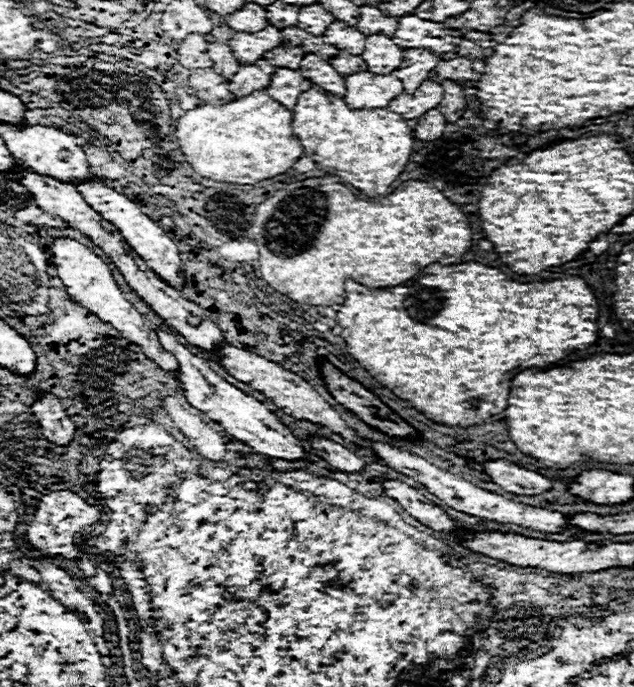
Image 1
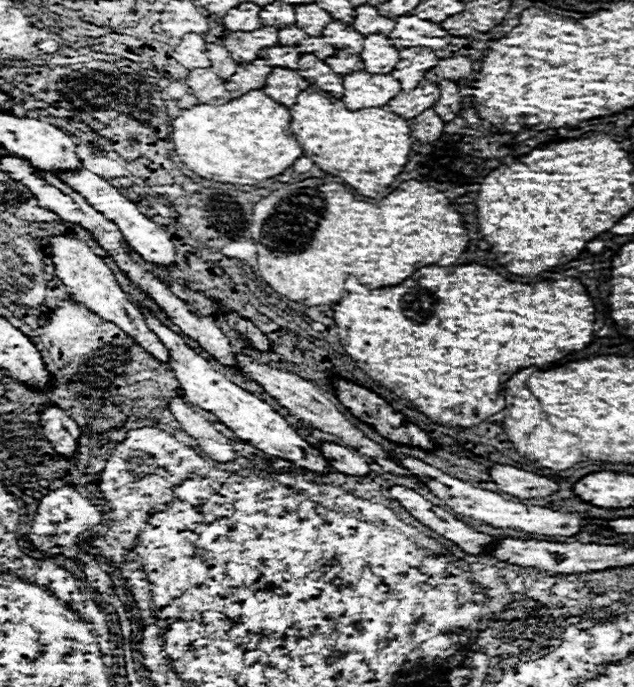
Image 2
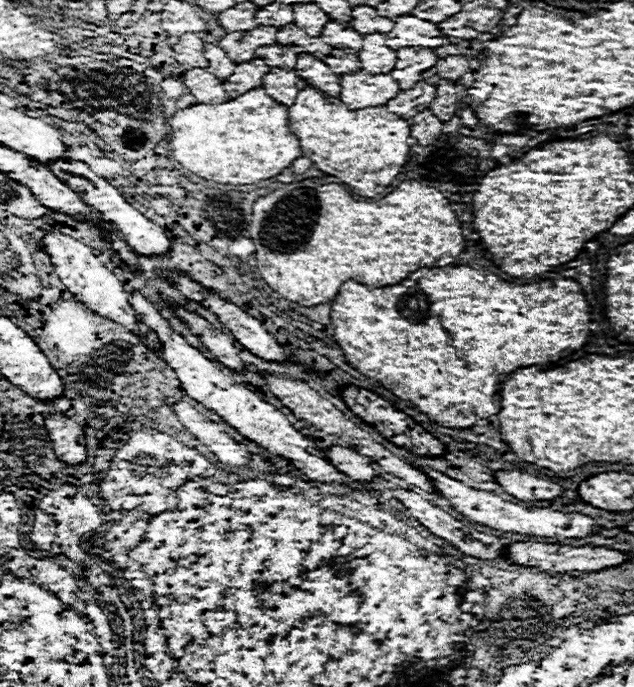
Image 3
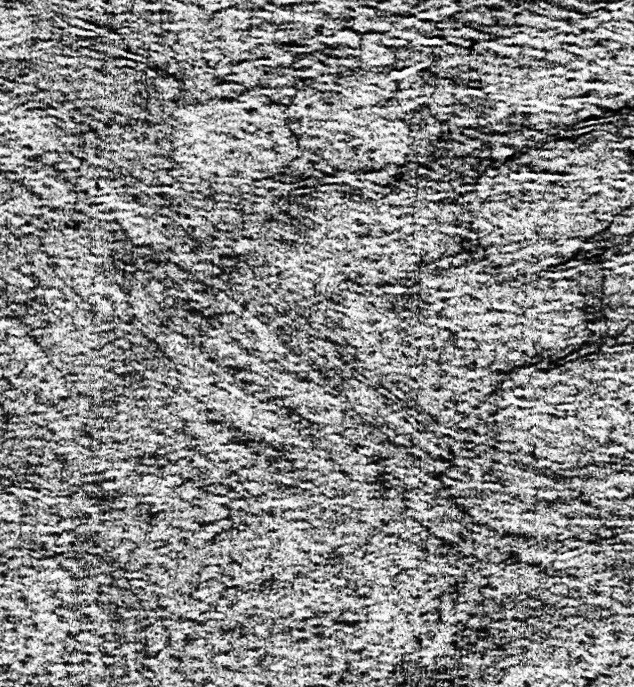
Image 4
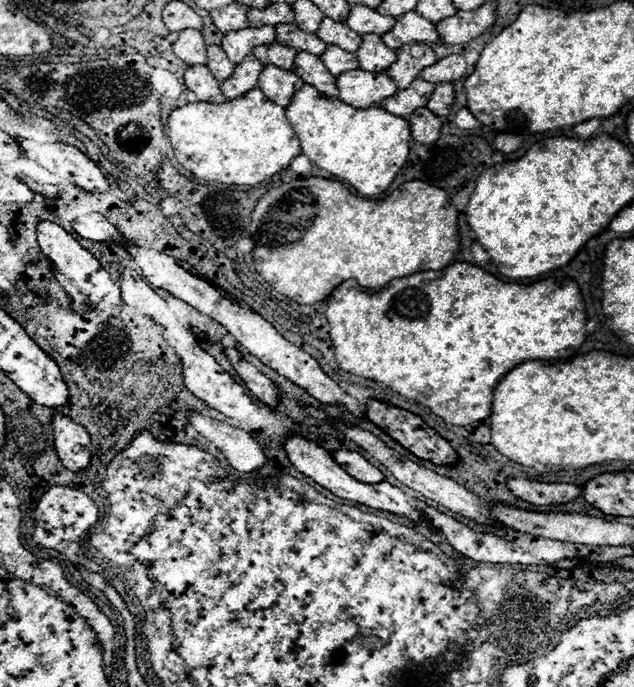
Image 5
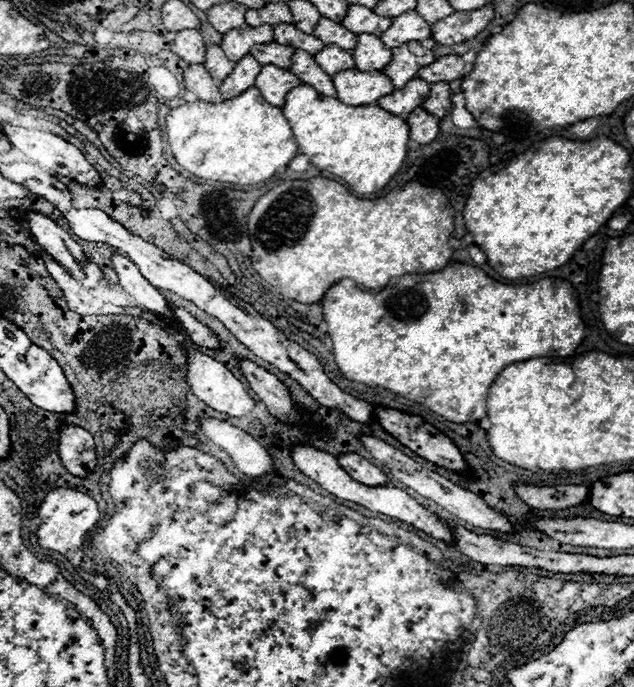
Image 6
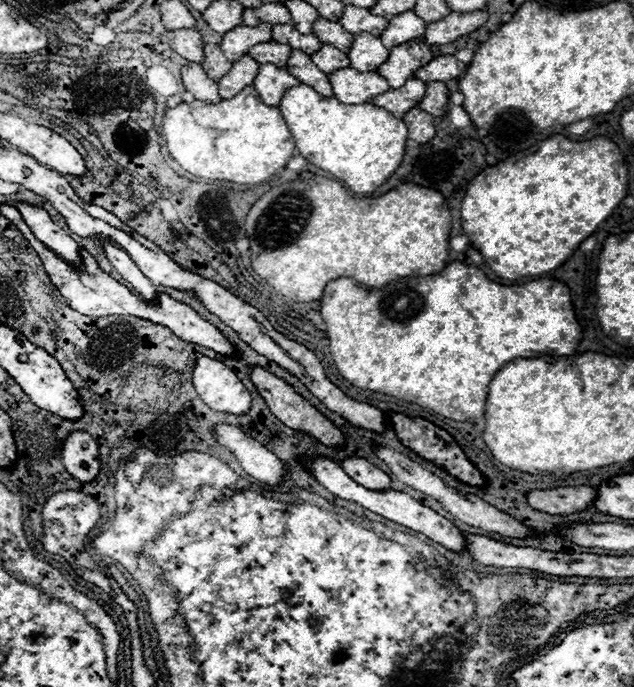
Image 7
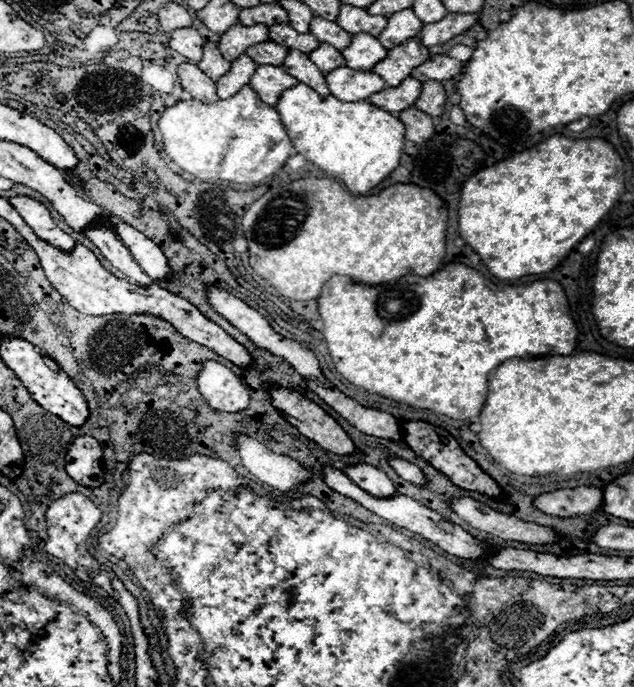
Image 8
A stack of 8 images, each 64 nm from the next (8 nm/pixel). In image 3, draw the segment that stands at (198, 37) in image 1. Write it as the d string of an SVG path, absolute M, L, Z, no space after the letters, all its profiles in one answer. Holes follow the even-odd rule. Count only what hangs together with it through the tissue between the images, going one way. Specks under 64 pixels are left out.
M186 32L178 38L178 42L172 46L172 58L176 58L180 64L190 68L206 68L208 60L204 58L204 40L200 34Z

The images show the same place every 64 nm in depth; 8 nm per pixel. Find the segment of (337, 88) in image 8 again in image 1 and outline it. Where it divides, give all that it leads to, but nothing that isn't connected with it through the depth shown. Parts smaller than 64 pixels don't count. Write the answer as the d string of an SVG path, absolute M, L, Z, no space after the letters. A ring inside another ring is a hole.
M356 72L344 78L346 96L344 102L352 110L362 108L386 108L392 98L402 92L402 82L392 74L378 75L372 72Z

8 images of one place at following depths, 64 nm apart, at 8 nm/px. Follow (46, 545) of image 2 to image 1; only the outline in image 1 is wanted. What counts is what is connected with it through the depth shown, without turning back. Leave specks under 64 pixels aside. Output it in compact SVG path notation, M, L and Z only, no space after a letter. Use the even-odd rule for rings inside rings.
M56 490L56 492L42 496L38 510L34 514L34 520L30 522L30 528L26 532L26 538L36 550L46 552L46 554L62 554L62 546L71 546L70 555L62 556L74 559L77 558L77 545L72 540L74 534L80 532L84 526L90 526L96 522L100 522L100 512L94 506L90 506L84 498L80 498L72 490Z

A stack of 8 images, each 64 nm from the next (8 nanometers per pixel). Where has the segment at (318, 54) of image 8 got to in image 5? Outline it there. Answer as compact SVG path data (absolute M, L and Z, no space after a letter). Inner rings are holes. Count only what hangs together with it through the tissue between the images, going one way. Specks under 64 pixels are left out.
M326 46L326 52L320 56L320 60L330 70L332 76L358 68L358 58L354 54L342 52L340 48L334 48L334 46Z

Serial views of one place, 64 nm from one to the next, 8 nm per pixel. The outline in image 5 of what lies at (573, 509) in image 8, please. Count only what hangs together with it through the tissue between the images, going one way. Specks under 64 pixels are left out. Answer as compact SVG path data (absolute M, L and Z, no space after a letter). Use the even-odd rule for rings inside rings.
M524 478L510 480L508 488L512 494L532 506L562 506L582 496L582 486L576 484L542 484Z

